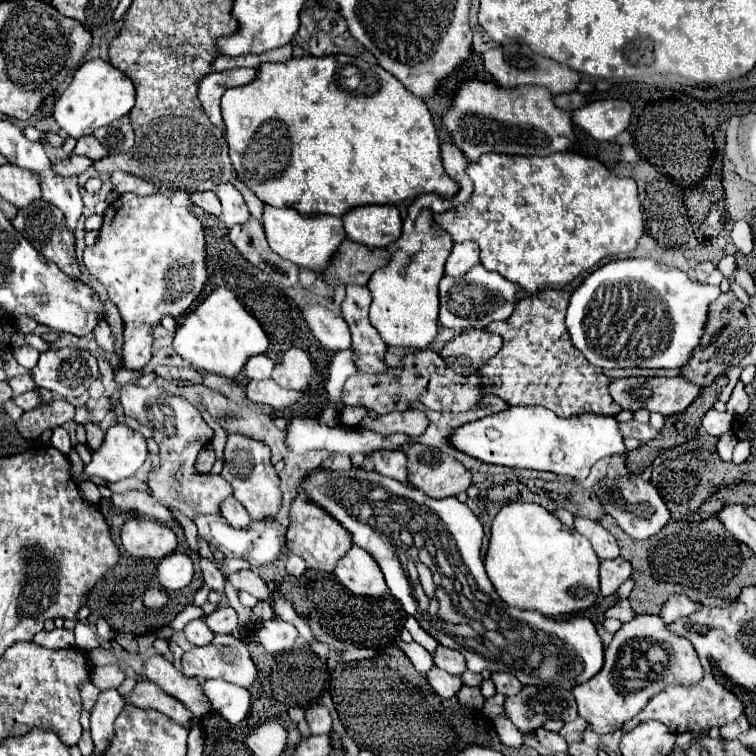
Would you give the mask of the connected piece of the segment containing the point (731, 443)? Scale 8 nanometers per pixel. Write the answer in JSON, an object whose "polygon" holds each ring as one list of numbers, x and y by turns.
{"polygon":[[728,432,728,434,724,434,720,438,720,442,718,442,718,454,720,454,722,460,732,460,732,450,734,450,736,442,738,442,738,438,732,432]]}

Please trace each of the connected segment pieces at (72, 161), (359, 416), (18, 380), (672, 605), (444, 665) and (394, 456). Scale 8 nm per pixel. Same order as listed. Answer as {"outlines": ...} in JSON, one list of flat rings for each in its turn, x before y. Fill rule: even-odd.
{"outlines":[[[72,154,68,160,64,160,64,162,56,164,54,168,56,168,56,172,58,172,58,174,62,174,62,176,80,176,80,174,82,174,82,172,86,172,92,164,94,164,94,160,92,160,92,158]],[[346,406,340,412,340,422,344,426,360,426,360,422,368,416,368,410,364,406]],[[22,374,22,376,16,376,16,378,10,378,10,388,14,390,14,396,18,396,18,394,24,394,28,390,34,390,36,384,34,384,30,374]],[[674,594,674,596,670,596,670,598,664,602,664,606,662,606,662,610,660,610,658,616,660,616,666,624,670,624,670,622,674,622,674,620,680,618,680,616,692,614,694,610,698,610,698,606,700,606,700,604,688,600,686,596]],[[438,646,434,650,434,664,450,674,462,674,466,670,464,656,458,650,452,650,446,646]],[[374,452,368,458,374,464,374,470,410,486,406,478,406,454,404,452]]]}

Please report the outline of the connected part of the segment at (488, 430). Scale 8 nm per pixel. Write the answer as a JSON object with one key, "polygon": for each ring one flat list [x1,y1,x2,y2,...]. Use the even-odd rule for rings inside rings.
{"polygon":[[508,406,498,414,484,416,480,420,458,426,450,436,448,444,486,464,500,464,510,468,532,468,554,466,556,474,584,480,590,468,604,456,626,452,618,420,604,414,580,414,570,418,558,418,552,410,542,406]]}

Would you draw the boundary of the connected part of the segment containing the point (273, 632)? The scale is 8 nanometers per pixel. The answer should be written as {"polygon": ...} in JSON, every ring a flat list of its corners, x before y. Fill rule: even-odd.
{"polygon":[[278,618,268,620,268,622,258,622,254,626,254,634,258,642,264,646,264,650,270,654,288,650,298,640,298,630,294,628,294,624,278,620]]}

